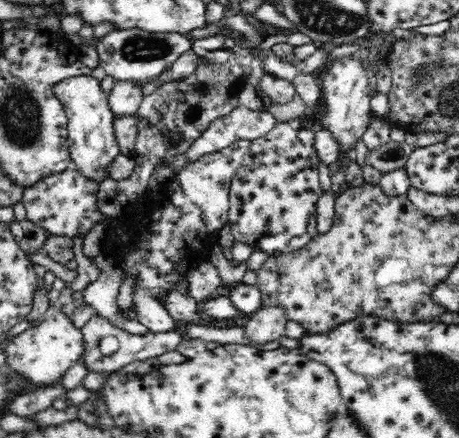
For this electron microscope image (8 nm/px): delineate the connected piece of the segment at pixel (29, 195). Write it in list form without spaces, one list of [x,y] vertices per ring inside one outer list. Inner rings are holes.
[[[68,168],[25,188],[20,201],[24,205],[27,218],[32,222],[39,224],[50,234],[74,238],[76,234],[86,234],[93,224],[106,217],[96,209],[98,186],[98,183],[82,177],[76,168]]]

